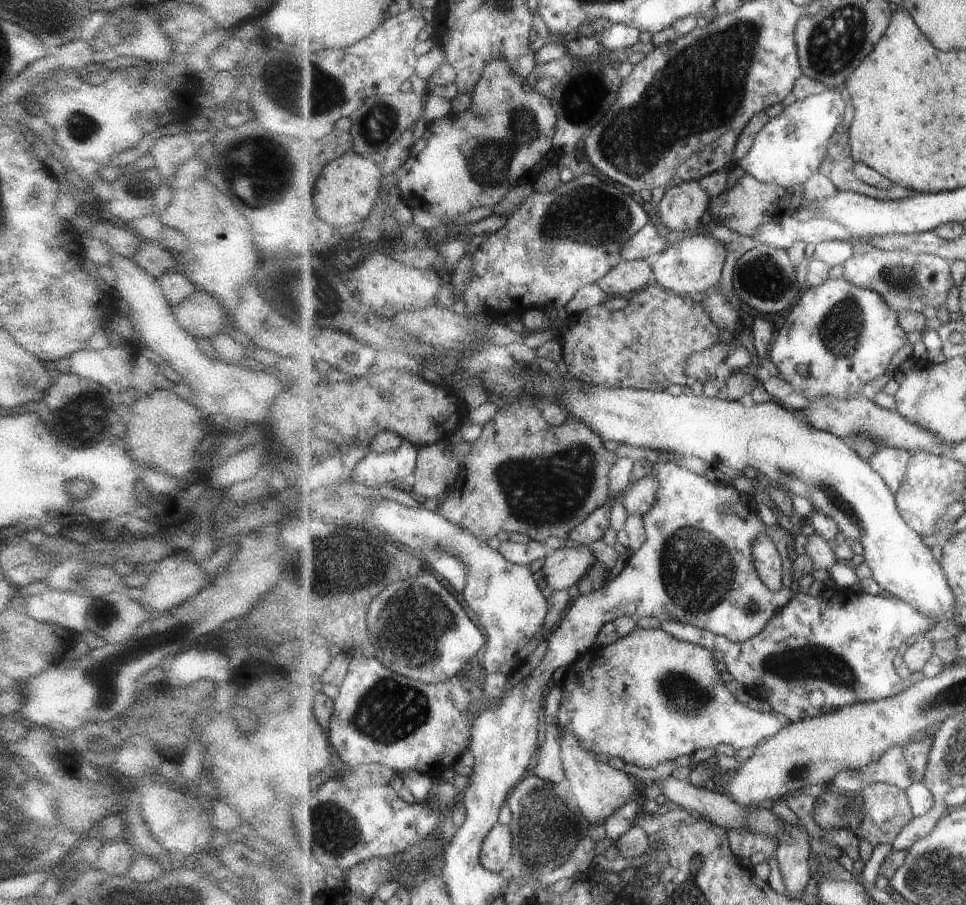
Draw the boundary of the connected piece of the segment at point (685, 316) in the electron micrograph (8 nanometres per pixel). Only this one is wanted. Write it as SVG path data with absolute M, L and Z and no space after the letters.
M655 282L631 294L628 301L627 306L616 311L603 304L588 307L574 318L574 325L561 340L562 359L567 371L575 379L604 387L665 391L671 384L679 384L686 390L691 382L686 375L687 361L695 353L713 346L719 340L720 328L699 301L695 302Z

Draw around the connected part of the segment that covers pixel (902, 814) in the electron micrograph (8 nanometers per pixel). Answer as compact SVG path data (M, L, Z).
M871 783L858 790L857 794L863 798L864 819L855 834L857 838L869 841L874 847L887 843L892 844L899 833L917 818L912 809L908 791L903 790L902 787L891 783Z

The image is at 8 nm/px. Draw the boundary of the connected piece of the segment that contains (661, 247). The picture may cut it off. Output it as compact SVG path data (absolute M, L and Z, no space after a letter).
M652 223L644 226L631 240L620 249L622 260L636 261L659 256L670 247L669 242L657 232Z

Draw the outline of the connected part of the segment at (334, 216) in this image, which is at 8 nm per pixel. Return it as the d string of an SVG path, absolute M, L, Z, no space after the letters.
M353 151L332 160L317 179L315 186L317 216L335 226L359 225L375 208L384 175L382 168L370 156L359 155Z

